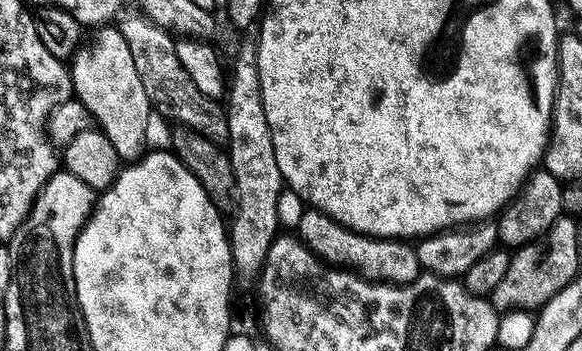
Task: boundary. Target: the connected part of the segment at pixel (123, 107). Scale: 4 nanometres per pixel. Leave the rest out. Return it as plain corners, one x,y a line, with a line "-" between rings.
100,26
93,32
96,33
93,34
92,40
85,39
70,61
72,91
75,99
80,100
91,112
99,131
104,132
106,138
110,138
110,146
114,146
121,161
135,162
145,155
148,148
146,122
147,116
154,111
152,97
146,94
146,86
142,86
142,78
138,78
138,70
134,66
130,46
126,46
126,38
122,38
119,27

